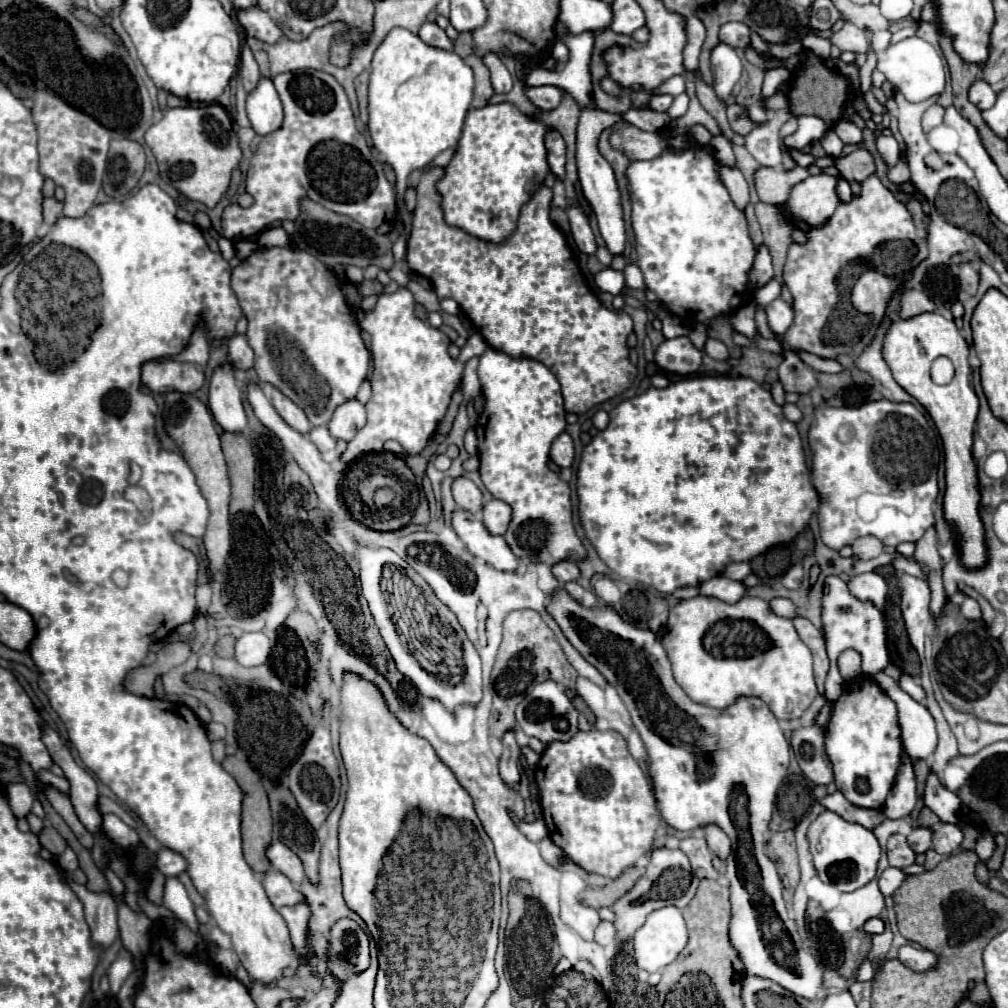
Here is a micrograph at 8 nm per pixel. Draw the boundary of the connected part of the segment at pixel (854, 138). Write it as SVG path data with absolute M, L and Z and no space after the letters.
M839 120L833 130L837 132L837 136L845 144L857 144L857 142L861 142L861 130L853 122L849 122L849 120Z

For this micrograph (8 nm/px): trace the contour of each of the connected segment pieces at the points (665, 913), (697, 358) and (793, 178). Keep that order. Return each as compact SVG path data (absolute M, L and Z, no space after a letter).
M665 906L651 912L635 932L635 964L641 970L657 972L673 962L687 944L687 928L679 908Z
M677 336L673 340L665 340L655 352L657 366L665 372L679 376L695 374L701 366L701 358L703 352L693 346L689 336Z
M759 166L759 170L755 172L755 188L759 200L783 206L791 194L791 186L803 182L808 176L808 170L801 166L795 166L793 170L775 170Z

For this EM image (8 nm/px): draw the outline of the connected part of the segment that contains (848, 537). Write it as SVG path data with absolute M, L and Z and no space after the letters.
M877 400L859 408L817 408L809 428L809 446L813 452L811 476L821 496L817 514L821 540L831 550L839 552L859 536L875 536L885 546L895 548L901 542L917 542L933 526L933 504L939 494L939 448L935 430L913 404Z

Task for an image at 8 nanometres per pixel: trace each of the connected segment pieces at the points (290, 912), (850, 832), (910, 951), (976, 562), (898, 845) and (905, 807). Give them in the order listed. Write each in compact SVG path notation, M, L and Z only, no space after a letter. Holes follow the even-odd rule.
M299 902L295 906L283 906L279 908L279 914L283 916L283 920L287 920L287 928L291 932L291 940L295 944L295 948L299 950L299 954L307 952L307 920L309 920L309 908L307 904Z
M825 810L809 826L807 836L809 836L809 844L811 844L809 848L813 854L817 874L823 882L833 884L841 892L853 892L853 890L869 884L875 878L881 848L871 830L863 828L861 824L847 822L839 814Z
M903 946L899 950L899 956L897 956L907 968L915 970L915 972L927 972L927 970L933 970L937 964L939 964L939 956L931 950L917 950L913 946Z
M921 314L911 320L897 320L891 324L891 330L885 334L883 356L897 384L931 414L941 440L945 434L943 450L945 450L947 488L943 498L943 514L955 536L963 568L979 570L979 566L987 564L987 538L985 538L985 530L983 530L983 522L979 514L981 490L979 490L977 462L973 458L973 434L975 434L979 400L969 382L969 374L971 374L969 344L965 342L965 338L961 336L961 332L951 320L939 314ZM937 356L951 358L955 366L955 378L947 386L933 384L929 376L931 362Z
M893 834L889 838L887 856L889 856L889 864L895 868L907 868L907 866L915 864L915 852L911 850L907 838L901 834Z
M903 754L903 764L901 764L901 772L893 784L891 794L887 796L887 802L883 806L883 814L889 820L901 820L907 818L917 802L917 794L915 794L915 778L913 778L913 766L909 762L909 758Z

